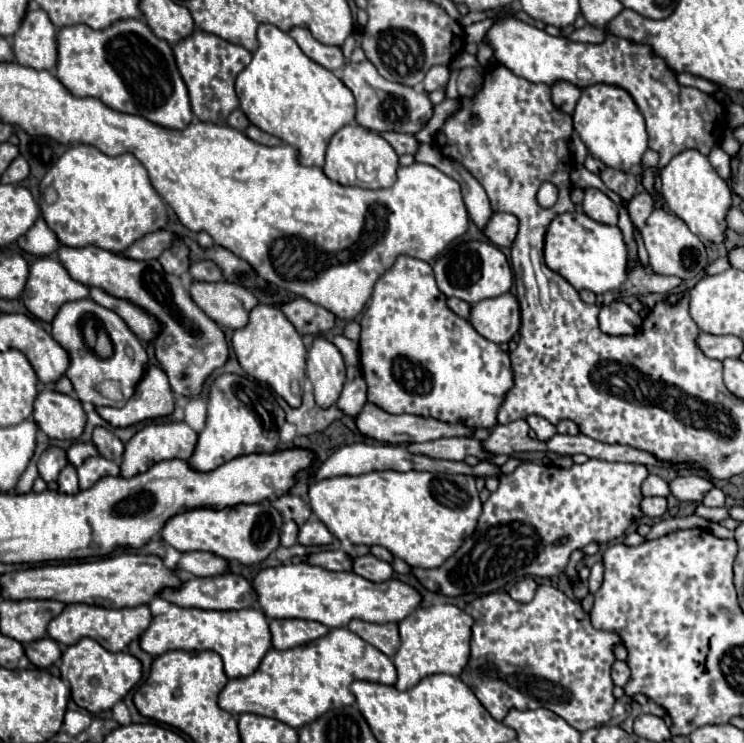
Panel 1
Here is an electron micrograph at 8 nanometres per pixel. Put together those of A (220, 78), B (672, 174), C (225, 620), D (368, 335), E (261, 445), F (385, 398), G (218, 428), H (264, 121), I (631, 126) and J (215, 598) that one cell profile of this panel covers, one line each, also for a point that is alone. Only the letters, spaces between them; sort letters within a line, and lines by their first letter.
A
B
C
D F
E G
H
I
J

